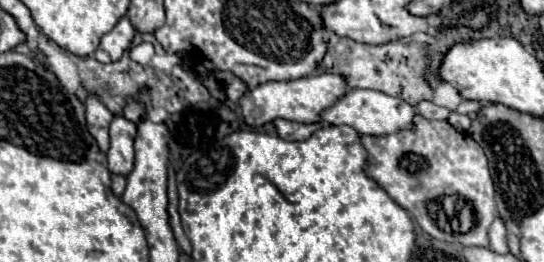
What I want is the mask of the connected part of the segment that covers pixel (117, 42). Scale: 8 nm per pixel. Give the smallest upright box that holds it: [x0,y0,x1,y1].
[95,16,135,64]

